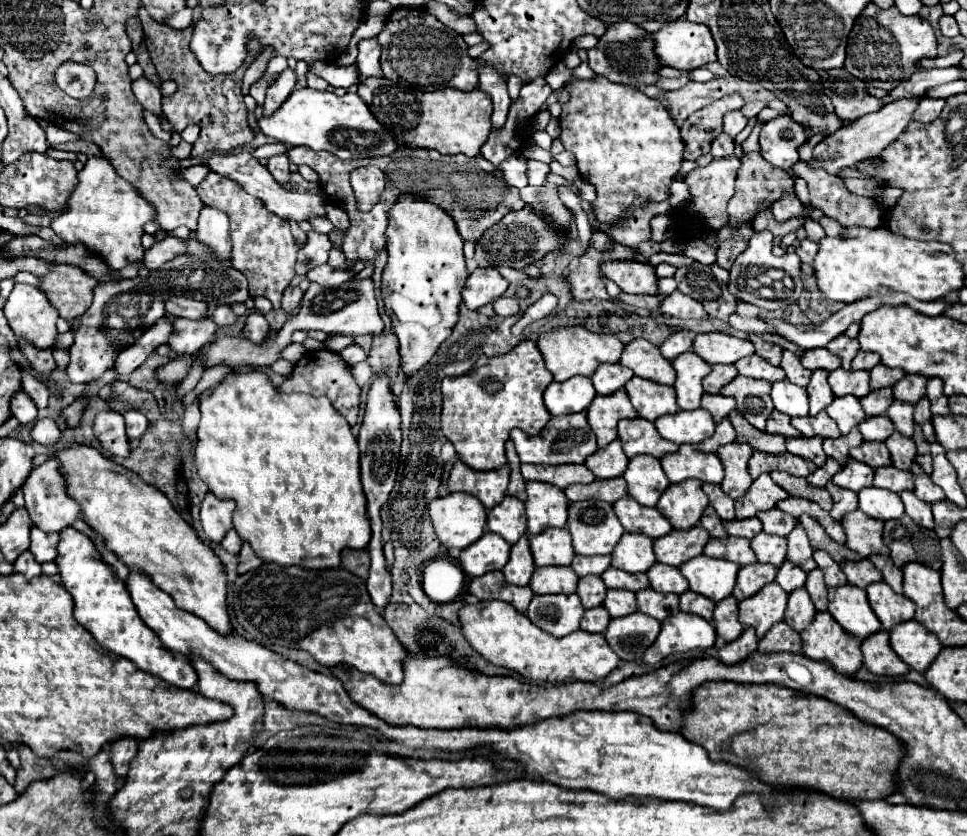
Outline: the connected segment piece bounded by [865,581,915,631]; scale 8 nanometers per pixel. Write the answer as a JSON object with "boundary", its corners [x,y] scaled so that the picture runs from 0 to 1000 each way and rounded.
{"boundary":[[[915,695],[899,700],[899,705],[895,705],[895,707],[897,707],[897,717],[899,717],[903,733],[907,736],[907,740],[911,743],[915,755],[919,755],[921,750],[926,750],[934,743],[944,740],[946,724],[936,712],[923,709],[923,705],[919,705],[919,700],[915,700]]]}

